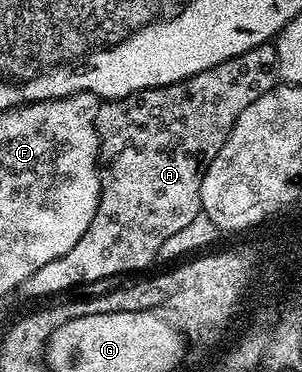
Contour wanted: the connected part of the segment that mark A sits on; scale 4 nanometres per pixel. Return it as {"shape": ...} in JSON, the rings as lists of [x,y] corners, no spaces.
{"shape":[[[274,44],[258,45],[255,49],[245,51],[233,59],[221,62],[220,65],[215,65],[211,69],[188,77],[186,81],[179,81],[175,85],[161,85],[157,89],[145,89],[141,93],[131,94],[130,97],[111,99],[100,104],[99,115],[95,118],[95,126],[99,132],[99,206],[93,215],[93,223],[89,223],[89,231],[85,231],[85,235],[81,235],[81,239],[77,239],[77,247],[73,247],[73,251],[69,251],[61,259],[53,259],[53,263],[45,263],[45,267],[33,271],[33,275],[24,279],[21,293],[27,297],[47,297],[50,293],[63,293],[66,289],[73,288],[74,285],[87,285],[90,281],[103,281],[106,277],[117,276],[118,273],[131,273],[134,269],[143,269],[146,265],[156,264],[158,248],[165,243],[165,239],[170,239],[177,231],[184,230],[201,213],[203,207],[201,183],[205,171],[209,167],[209,163],[213,163],[213,159],[219,154],[221,147],[225,147],[241,111],[245,111],[245,107],[249,107],[249,103],[261,99],[261,95],[265,95],[270,89],[275,88],[277,84],[275,65],[277,66],[277,58]]]}

